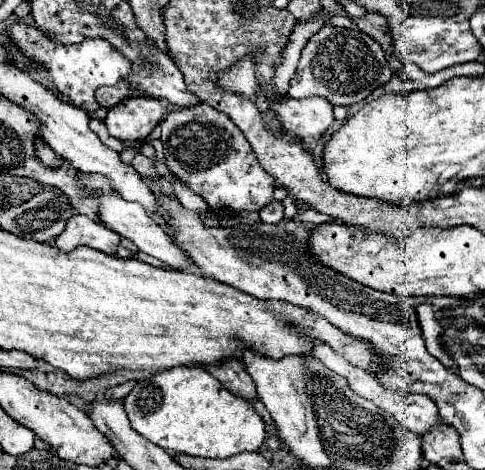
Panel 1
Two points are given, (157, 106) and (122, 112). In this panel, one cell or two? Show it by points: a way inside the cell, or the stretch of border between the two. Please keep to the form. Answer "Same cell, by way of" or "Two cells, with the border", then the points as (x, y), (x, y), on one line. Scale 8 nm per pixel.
Same cell, by way of (129, 119)

